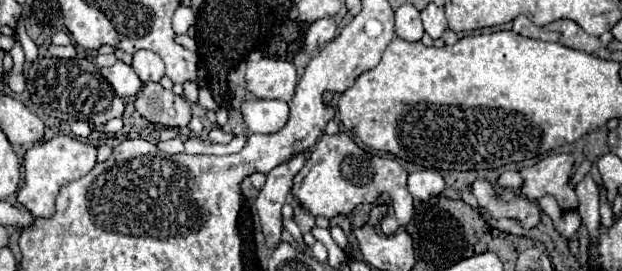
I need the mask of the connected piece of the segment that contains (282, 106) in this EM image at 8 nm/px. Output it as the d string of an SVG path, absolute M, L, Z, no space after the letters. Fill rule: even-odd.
M253 99L241 105L243 119L251 133L277 133L289 119L289 105L283 101Z

